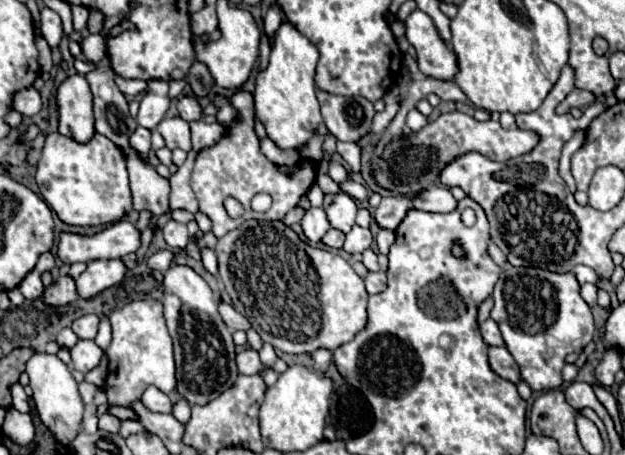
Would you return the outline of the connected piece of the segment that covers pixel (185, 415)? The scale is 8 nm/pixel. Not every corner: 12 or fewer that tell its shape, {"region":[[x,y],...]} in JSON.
{"region":[[185,400],[173,406],[173,416],[187,424],[191,418],[191,406]]}

